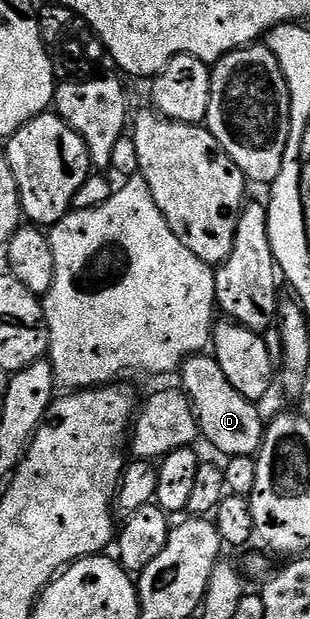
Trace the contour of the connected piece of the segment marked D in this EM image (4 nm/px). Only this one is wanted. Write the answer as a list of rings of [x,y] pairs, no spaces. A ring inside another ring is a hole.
[[[212,354],[193,355],[181,364],[179,372],[180,390],[191,401],[193,412],[197,414],[197,426],[203,439],[206,439],[217,451],[222,451],[225,457],[235,455],[256,456],[265,436],[266,420],[261,420],[257,412],[258,404],[252,399],[243,397],[231,381],[223,373],[219,361]]]

